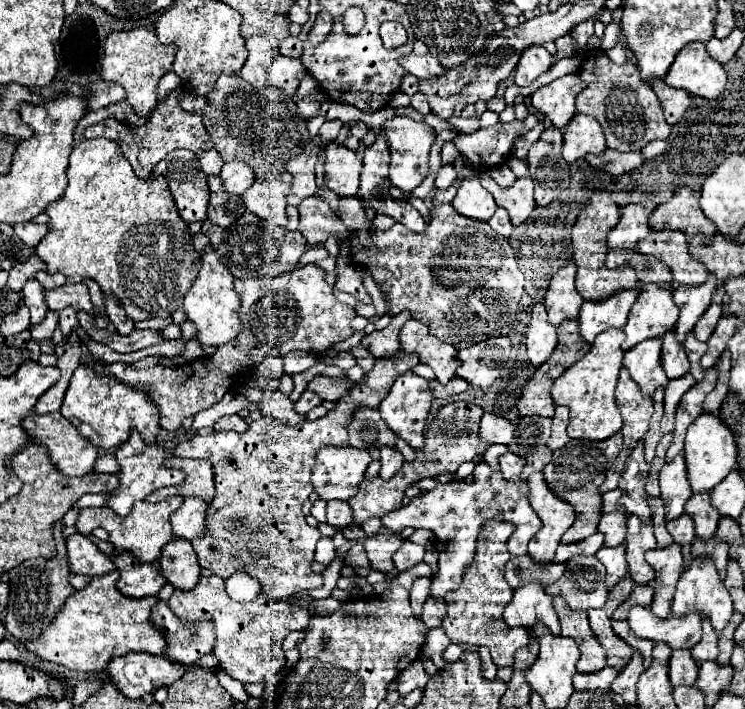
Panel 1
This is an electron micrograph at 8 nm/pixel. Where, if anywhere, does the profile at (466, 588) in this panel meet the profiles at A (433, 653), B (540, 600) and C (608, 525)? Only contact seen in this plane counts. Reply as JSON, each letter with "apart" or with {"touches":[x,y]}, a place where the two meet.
{"A":{"touches":[446,634]},"B":{"touches":[504,617]},"C":"apart"}

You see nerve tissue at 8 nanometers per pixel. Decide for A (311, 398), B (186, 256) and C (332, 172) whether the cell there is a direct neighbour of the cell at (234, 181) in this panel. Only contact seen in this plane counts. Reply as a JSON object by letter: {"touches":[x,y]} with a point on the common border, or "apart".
{"A":"apart","B":"apart","C":"apart"}

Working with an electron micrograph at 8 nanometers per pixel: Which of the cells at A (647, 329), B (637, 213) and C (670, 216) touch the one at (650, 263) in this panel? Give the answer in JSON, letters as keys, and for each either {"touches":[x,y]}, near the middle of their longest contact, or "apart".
{"A":{"touches":[657,285]},"B":{"touches":[621,248]},"C":"apart"}

